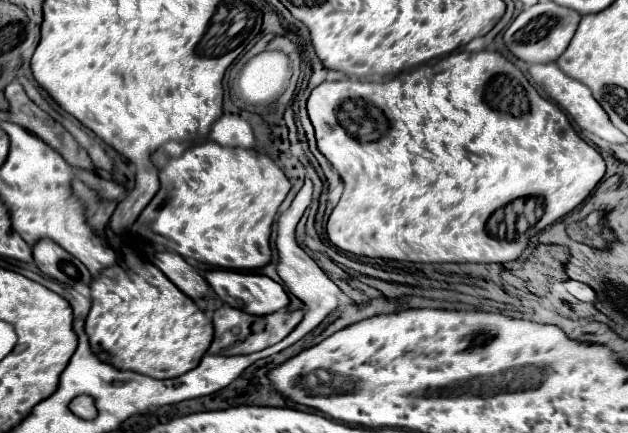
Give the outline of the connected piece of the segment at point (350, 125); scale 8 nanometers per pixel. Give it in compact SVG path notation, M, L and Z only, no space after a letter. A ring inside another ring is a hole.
M486 51L452 53L448 57L439 59L438 63L434 63L434 65L422 65L414 71L402 72L398 77L392 81L386 81L386 83L366 83L366 81L350 81L350 79L342 79L342 81L334 81L334 83L324 81L322 85L318 85L310 93L308 115L310 115L310 121L316 129L318 149L332 163L332 167L338 171L340 179L344 181L342 199L334 207L334 211L330 213L330 219L326 225L328 239L338 249L354 253L354 255L364 255L364 257L382 257L382 259L414 261L414 263L504 263L504 261L514 261L526 249L528 239L514 239L514 241L492 239L486 233L486 221L496 209L506 207L508 203L512 203L514 199L520 199L520 197L542 197L546 203L546 207L544 207L546 217L542 221L538 221L538 231L542 231L544 227L552 225L554 221L562 219L572 209L576 209L580 203L584 203L588 199L588 195L594 191L594 187L600 183L600 179L606 173L606 165L604 165L604 159L600 157L600 153L594 147L590 147L584 139L580 139L578 133L574 131L574 127L570 125L568 117L554 103L542 99L536 93L536 89L530 87L530 83L528 83L530 111L526 115L514 117L510 113L500 113L498 109L492 109L490 105L486 105L486 101L484 101L484 73L488 75L488 79L498 77L502 73L500 71L500 57L502 55L498 51L490 51L490 61L486 61L484 53Z

